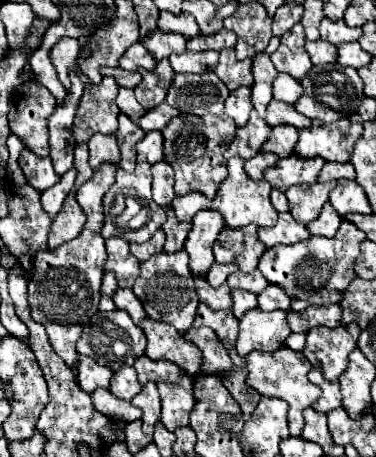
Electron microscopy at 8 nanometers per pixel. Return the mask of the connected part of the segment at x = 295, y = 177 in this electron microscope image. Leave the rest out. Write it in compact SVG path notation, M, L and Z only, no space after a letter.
M291 153L285 159L279 159L271 169L265 171L265 179L275 187L285 191L291 185L299 183L315 183L319 177L319 171L323 167L321 157L299 157L297 153Z

